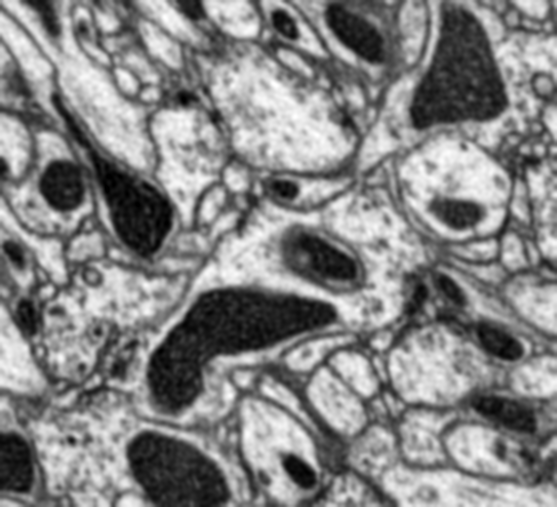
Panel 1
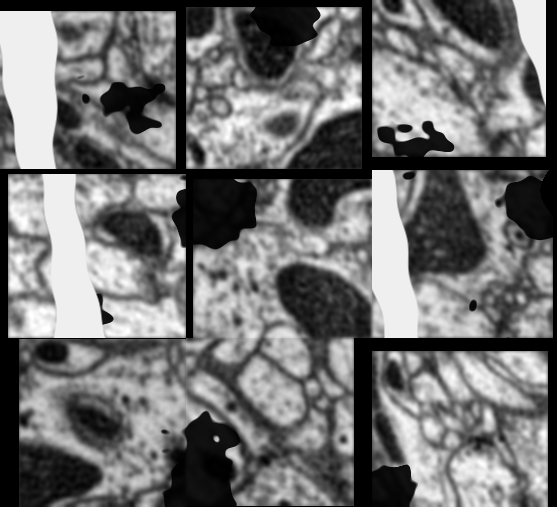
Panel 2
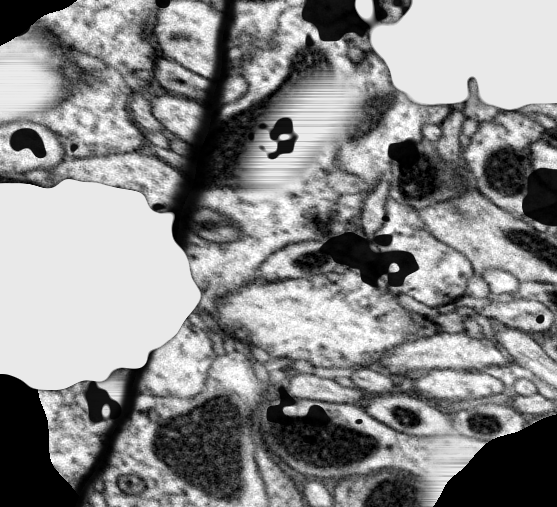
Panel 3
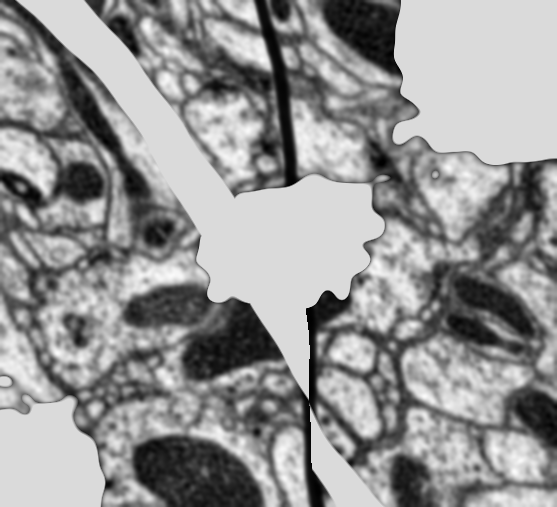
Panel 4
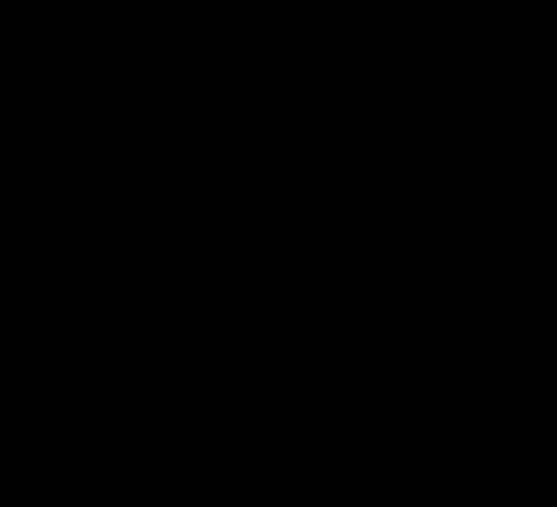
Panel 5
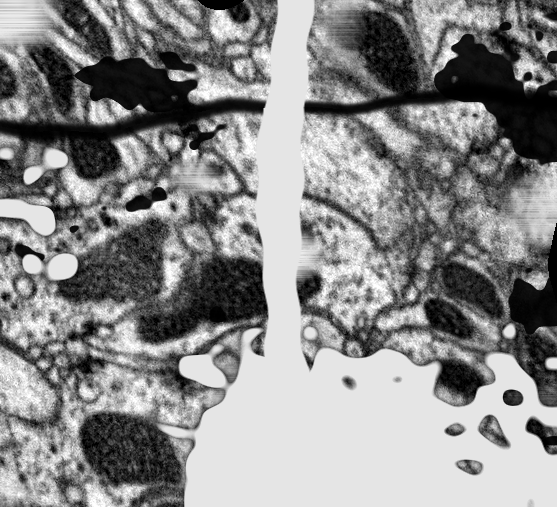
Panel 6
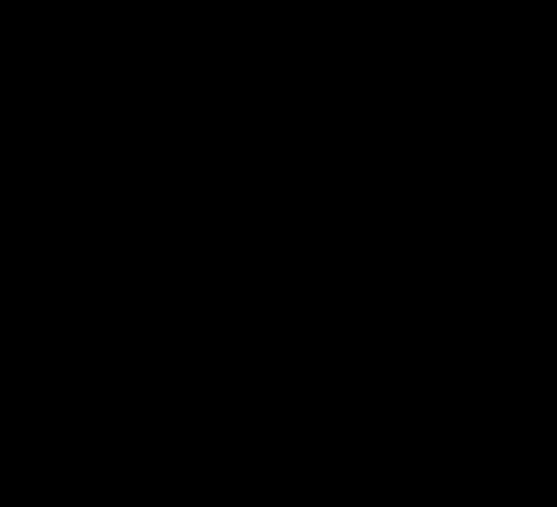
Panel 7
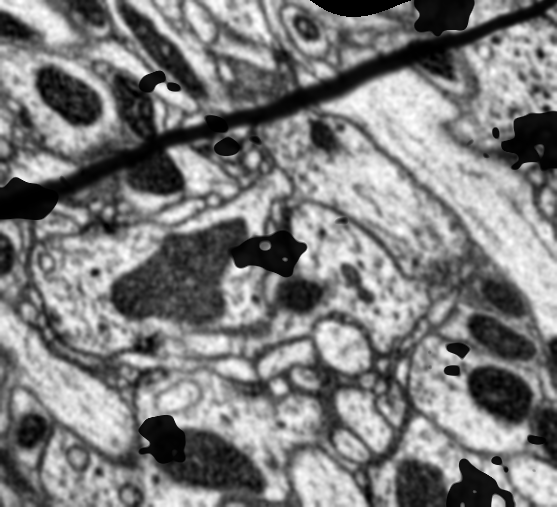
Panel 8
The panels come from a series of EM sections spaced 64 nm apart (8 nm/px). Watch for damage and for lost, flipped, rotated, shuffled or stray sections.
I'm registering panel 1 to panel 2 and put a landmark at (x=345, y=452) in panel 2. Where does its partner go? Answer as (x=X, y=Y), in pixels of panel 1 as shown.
(x=410, y=467)

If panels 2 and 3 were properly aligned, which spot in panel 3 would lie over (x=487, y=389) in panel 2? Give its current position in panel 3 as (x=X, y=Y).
(x=474, y=348)

